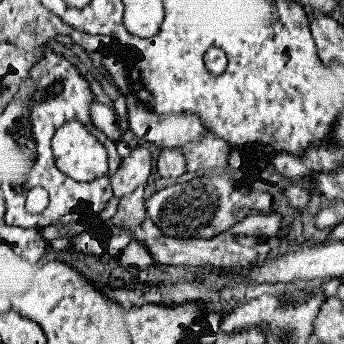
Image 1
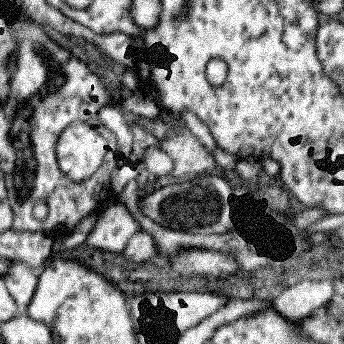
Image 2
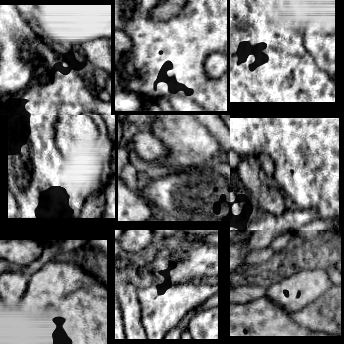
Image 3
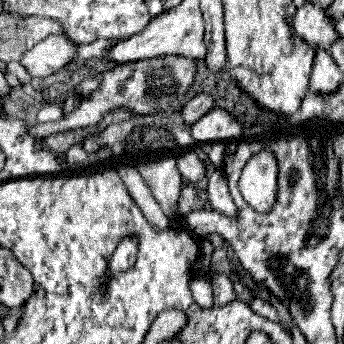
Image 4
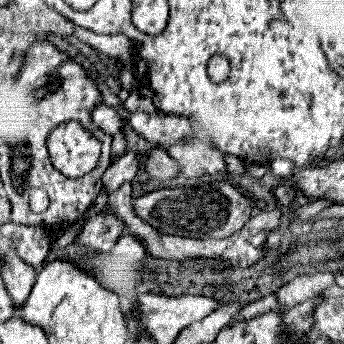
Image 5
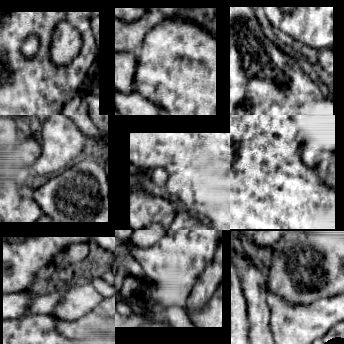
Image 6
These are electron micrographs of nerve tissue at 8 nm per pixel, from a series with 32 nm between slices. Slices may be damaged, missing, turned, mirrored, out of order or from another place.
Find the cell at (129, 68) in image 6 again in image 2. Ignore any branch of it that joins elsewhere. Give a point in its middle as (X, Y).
(23, 282)

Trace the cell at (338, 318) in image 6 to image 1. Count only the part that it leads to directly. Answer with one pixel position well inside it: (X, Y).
(153, 327)

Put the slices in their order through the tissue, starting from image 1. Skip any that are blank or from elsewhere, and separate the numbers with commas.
1, 5, 2, 3, 4, 6

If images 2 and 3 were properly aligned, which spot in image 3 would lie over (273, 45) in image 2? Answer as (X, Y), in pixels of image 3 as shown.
(265, 33)

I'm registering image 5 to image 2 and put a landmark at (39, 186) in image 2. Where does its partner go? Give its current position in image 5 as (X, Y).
(36, 179)

